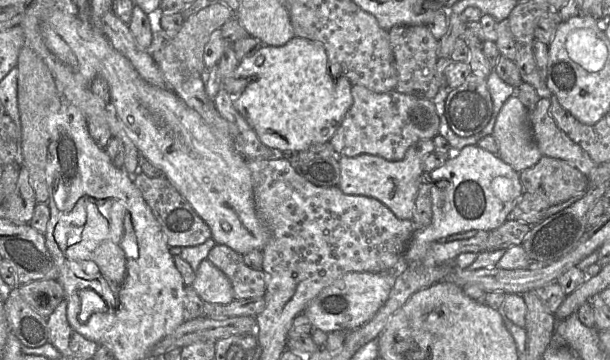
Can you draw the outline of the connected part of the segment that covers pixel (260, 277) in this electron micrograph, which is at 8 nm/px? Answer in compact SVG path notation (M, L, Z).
M215 244L208 260L230 280L234 300L260 298L266 292L266 275L262 269L250 268L241 254L223 244Z

